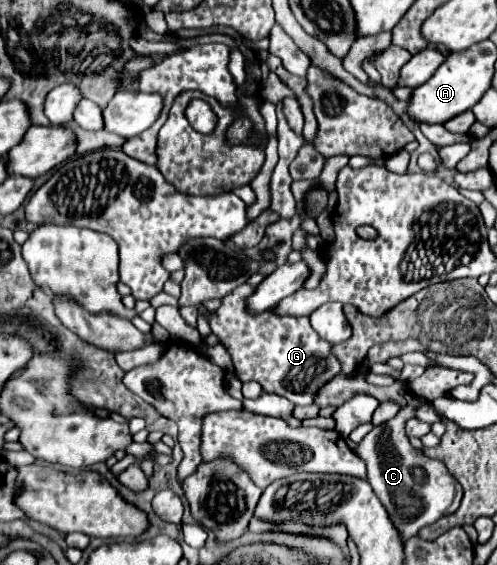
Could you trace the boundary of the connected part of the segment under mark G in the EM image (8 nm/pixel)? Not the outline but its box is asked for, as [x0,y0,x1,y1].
[208,283,342,405]

